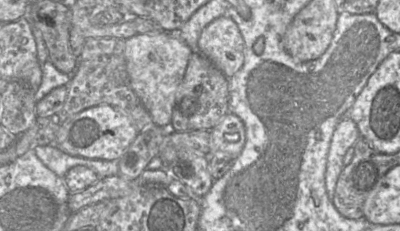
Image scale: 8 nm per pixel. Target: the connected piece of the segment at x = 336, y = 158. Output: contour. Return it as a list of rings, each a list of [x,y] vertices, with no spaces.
[[[342,118],[333,133],[325,173],[325,184],[332,199],[341,171],[344,168],[344,156],[361,137],[356,123],[349,118]]]

